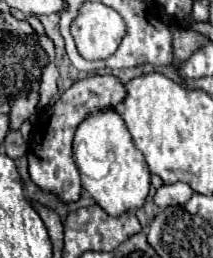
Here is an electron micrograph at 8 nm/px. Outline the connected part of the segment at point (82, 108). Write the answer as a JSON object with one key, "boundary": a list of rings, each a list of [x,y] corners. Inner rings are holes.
{"boundary":[[[91,76],[75,82],[69,90],[65,90],[53,106],[43,108],[37,114],[37,120],[31,130],[29,140],[29,174],[37,186],[43,190],[55,192],[65,202],[75,202],[81,196],[79,172],[71,156],[71,144],[75,136],[77,124],[95,110],[101,108],[117,108],[125,98],[125,88],[115,76]]]}

